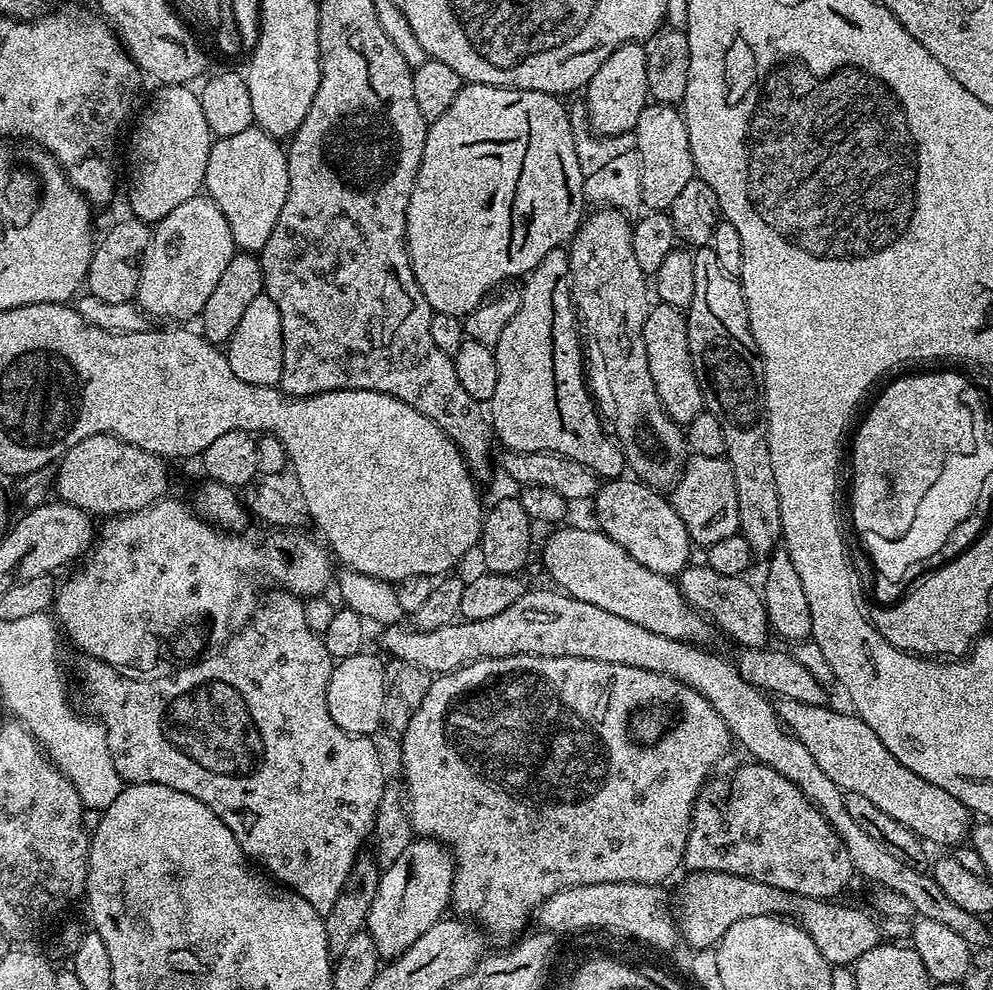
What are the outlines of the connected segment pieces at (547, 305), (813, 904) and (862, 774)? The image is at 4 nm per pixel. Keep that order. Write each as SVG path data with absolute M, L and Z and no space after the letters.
M561 246L550 250L550 254L546 254L546 258L542 258L542 262L538 262L538 266L534 266L534 270L523 277L518 310L514 314L514 318L510 318L510 322L506 322L506 326L500 331L498 342L494 345L496 361L498 362L498 386L494 386L494 394L490 401L490 407L492 407L492 412L490 408L490 427L495 439L499 441L499 443L501 440L501 442L505 444L503 447L507 449L507 451L557 452L560 456L569 456L572 460L582 462L586 467L592 468L596 472L596 475L601 478L616 478L623 473L620 471L625 471L624 455L622 454L619 444L617 444L615 439L606 431L597 405L594 403L594 400L592 404L592 396L588 393L587 386L584 385L584 364L580 361L580 340L582 341L582 336L578 331L578 321L575 315L570 314L571 304L572 293L570 291L568 248Z
M688 872L685 877L676 896L674 892L674 912L678 917L679 939L683 943L685 940L692 950L721 943L739 920L756 920L759 916L793 916L808 935L805 936L807 943L818 946L818 954L830 966L853 965L882 940L875 922L866 913L836 904L840 902L799 896L729 872Z
M781 699L778 704L778 715L790 729L791 735L795 736L798 742L802 742L806 750L810 750L814 762L818 762L818 767L825 772L826 778L830 778L830 782L834 782L845 793L853 792L862 794L862 798L870 798L870 802L874 802L878 810L890 814L894 822L902 822L906 830L910 830L929 845L960 846L969 839L974 820L968 807L958 802L954 794L946 794L942 786L934 786L934 782L926 782L926 778L918 778L914 770L906 770L906 766L902 766L902 762L898 762L898 758L894 758L894 754L890 754L890 750L882 746L882 738L878 738L878 734L874 734L874 730L870 730L870 726L866 726L866 722L862 722L859 716L851 711L835 712L828 707L824 704L810 706L802 702Z

